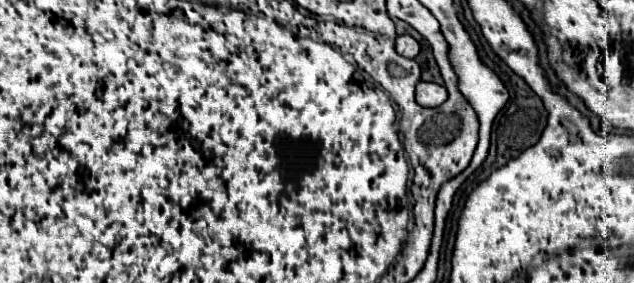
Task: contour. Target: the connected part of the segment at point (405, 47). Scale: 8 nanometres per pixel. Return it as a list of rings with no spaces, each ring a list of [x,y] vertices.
[[[398,36],[396,38],[396,52],[404,58],[416,58],[420,52],[420,44],[412,36]]]

